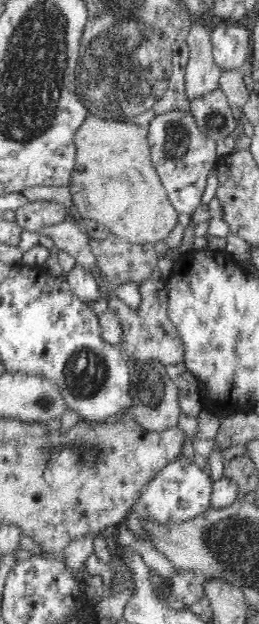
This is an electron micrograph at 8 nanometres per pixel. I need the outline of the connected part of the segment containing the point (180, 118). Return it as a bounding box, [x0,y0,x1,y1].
[147,110,218,216]

